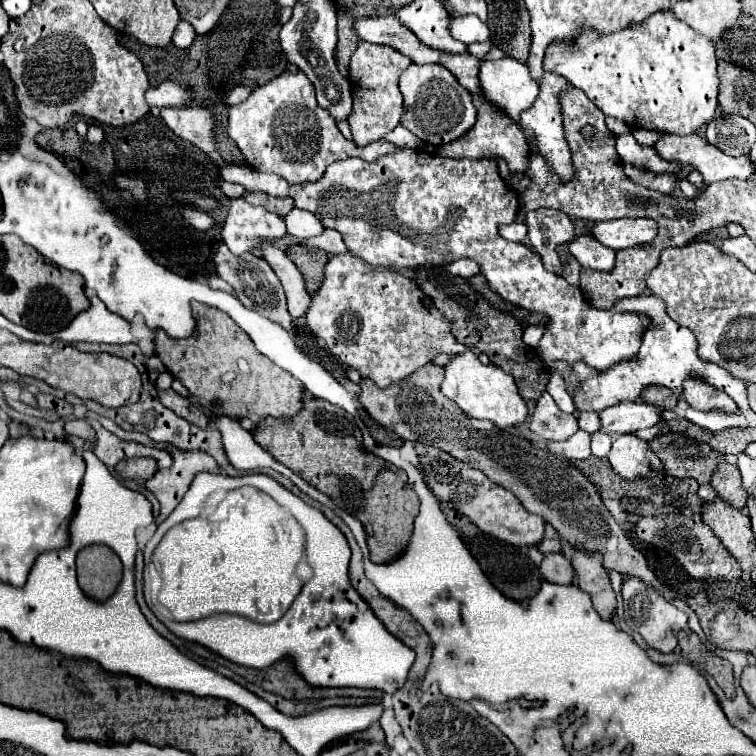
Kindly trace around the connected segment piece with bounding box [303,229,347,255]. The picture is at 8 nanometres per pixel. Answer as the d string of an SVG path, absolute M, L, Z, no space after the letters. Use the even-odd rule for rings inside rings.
M325 229L321 235L311 237L311 239L305 239L303 245L311 247L311 249L327 251L331 255L338 255L347 251L341 235L337 231L333 231L333 229Z

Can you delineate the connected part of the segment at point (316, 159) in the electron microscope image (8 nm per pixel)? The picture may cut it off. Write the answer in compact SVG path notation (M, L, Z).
M285 71L265 85L253 89L243 103L233 105L229 109L227 133L237 143L251 167L255 167L259 173L281 175L291 185L319 181L325 169L339 159L361 157L365 161L375 161L377 157L395 149L395 145L385 139L367 147L347 141L337 129L333 117L329 117L329 111L317 105L315 89L301 71Z

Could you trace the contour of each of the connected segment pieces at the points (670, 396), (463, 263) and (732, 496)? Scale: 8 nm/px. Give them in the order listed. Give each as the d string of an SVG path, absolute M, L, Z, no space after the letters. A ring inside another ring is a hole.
M651 385L651 387L647 387L647 389L641 393L641 401L651 403L651 405L657 405L657 407L667 409L667 411L675 411L677 395L675 395L675 393L669 393L669 389L665 389L665 387Z
M459 259L459 261L453 261L445 267L447 271L451 271L453 275L459 275L459 277L465 277L465 279L471 279L475 275L479 275L479 265L469 261L469 259Z
M729 459L719 461L717 469L715 469L713 477L711 477L711 485L719 493L719 497L729 501L737 509L745 507L747 491L741 485L741 473L737 469L737 463L731 463Z

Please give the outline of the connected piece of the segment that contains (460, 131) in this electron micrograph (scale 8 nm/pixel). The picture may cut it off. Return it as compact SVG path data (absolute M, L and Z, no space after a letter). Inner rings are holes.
M409 65L399 77L399 89L403 95L405 113L401 125L417 135L423 143L445 145L465 135L473 123L477 109L471 93L459 85L455 75L441 65Z

